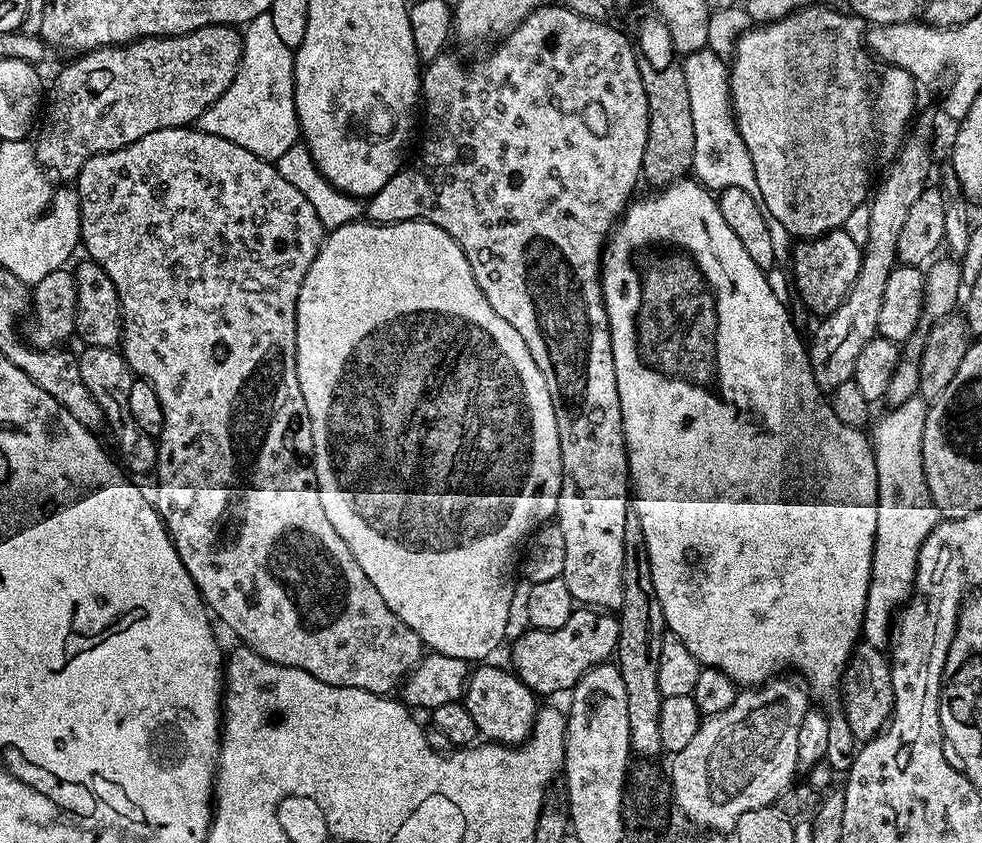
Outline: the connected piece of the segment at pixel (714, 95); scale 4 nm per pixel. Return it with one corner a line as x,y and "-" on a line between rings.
709,49
687,53
681,68
686,75
686,90
689,91
690,114
693,115
694,127
694,162
692,174
696,182
711,192
719,192
730,186
739,186
749,193
755,201
762,202
758,178
754,175
754,164
750,159
746,144
738,134
735,116
732,113
731,92
729,90
730,70
727,63

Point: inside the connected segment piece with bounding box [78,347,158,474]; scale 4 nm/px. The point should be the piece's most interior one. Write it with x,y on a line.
108,377

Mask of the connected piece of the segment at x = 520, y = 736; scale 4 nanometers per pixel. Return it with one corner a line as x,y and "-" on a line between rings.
480,662
471,669
462,703
466,710
470,710
470,718
474,718
474,726
478,726
480,736
485,741
519,746
532,735
538,697
516,677
515,672
488,663
492,662

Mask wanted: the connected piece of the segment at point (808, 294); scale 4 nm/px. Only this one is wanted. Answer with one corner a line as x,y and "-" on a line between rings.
833,230
797,244
800,245
792,256
792,270
790,268
795,291
799,299
800,296
804,299
804,304
810,311
817,312
817,317
826,317
843,302
854,278
858,278
861,245
848,230

